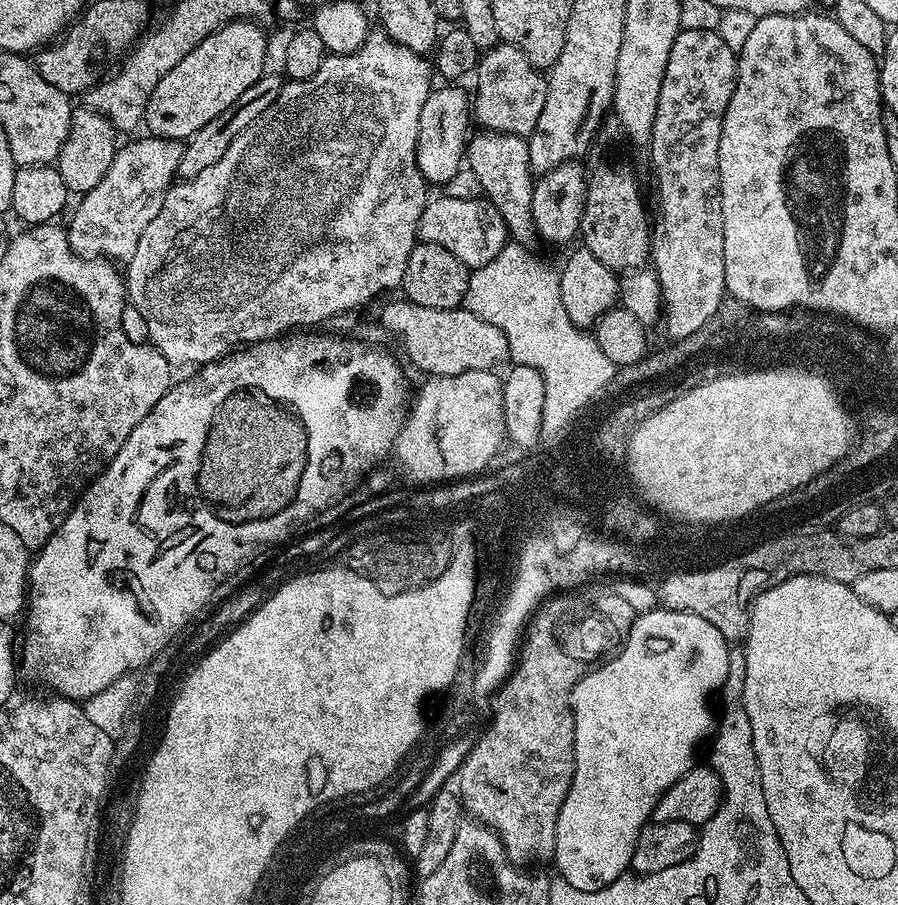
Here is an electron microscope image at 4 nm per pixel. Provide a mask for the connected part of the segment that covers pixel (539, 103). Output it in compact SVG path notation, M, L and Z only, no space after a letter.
M503 42L496 43L481 55L475 80L474 120L481 124L481 129L527 138L534 126L538 126L538 114L542 114L542 106L546 106L548 81L520 50Z

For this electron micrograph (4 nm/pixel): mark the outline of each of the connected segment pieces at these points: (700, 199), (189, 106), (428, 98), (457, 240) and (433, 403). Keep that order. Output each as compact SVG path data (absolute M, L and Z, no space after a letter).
M681 30L674 38L674 46L670 46L670 56L666 62L666 72L662 78L662 88L658 90L658 110L654 118L652 134L646 141L648 147L648 160L652 163L652 184L656 187L656 212L660 217L653 219L650 224L650 267L655 272L660 283L660 298L662 301L662 325L668 331L668 340L683 342L688 340L725 303L726 293L724 290L724 255L722 254L722 216L720 214L720 186L718 183L718 142L720 141L720 127L726 106L734 94L736 85L736 62L738 56L722 42L717 31L706 30Z
M235 20L210 34L158 86L146 102L144 124L147 131L164 140L187 141L189 136L202 130L210 118L218 118L222 110L242 98L254 82L265 75L264 59L268 56L265 29L250 20Z
M440 86L435 90L429 91L424 97L422 106L422 118L418 118L418 142L416 143L416 165L418 170L424 175L425 181L429 185L445 186L450 182L454 174L458 174L466 160L466 145L470 139L468 132L468 120L470 124L470 96L460 89L460 86Z
M440 194L437 200L436 197L429 199L428 205L422 210L418 236L423 243L437 244L448 250L469 270L486 266L490 258L504 249L509 239L502 214L498 214L487 199L467 201L466 198L452 198L445 194Z
M470 370L453 376L425 379L420 393L415 393L404 417L404 424L394 445L394 457L400 472L412 486L437 486L465 478L478 477L492 460L492 448L505 439L502 422L502 380L492 370Z

